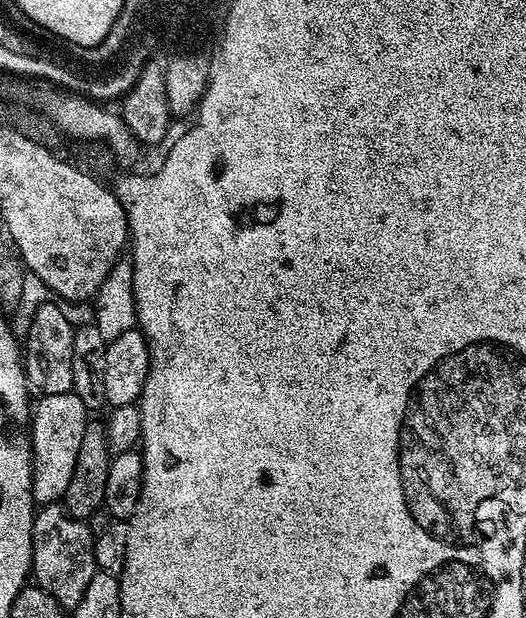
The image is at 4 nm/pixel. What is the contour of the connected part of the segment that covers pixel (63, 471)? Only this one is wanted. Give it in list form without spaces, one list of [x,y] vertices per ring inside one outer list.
[[[68,391],[56,395],[43,395],[31,411],[29,436],[32,440],[31,494],[40,506],[59,503],[69,488],[77,466],[77,454],[82,438],[88,434],[88,410],[79,403],[75,393]]]

